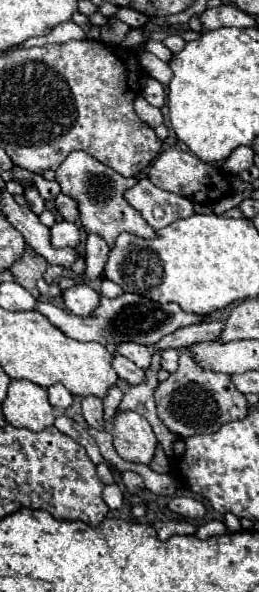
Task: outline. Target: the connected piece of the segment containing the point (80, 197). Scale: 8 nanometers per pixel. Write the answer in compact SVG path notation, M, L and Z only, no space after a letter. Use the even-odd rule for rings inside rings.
M71 152L63 160L63 164L55 170L55 180L59 182L61 192L77 202L81 226L85 228L85 232L101 236L109 248L113 248L115 238L121 232L129 232L139 238L155 238L157 236L155 230L145 222L141 212L135 210L133 206L129 206L129 202L123 196L125 190L129 190L137 184L135 176L125 178L125 176L117 174L113 168L101 164L99 160L91 158L85 152Z

